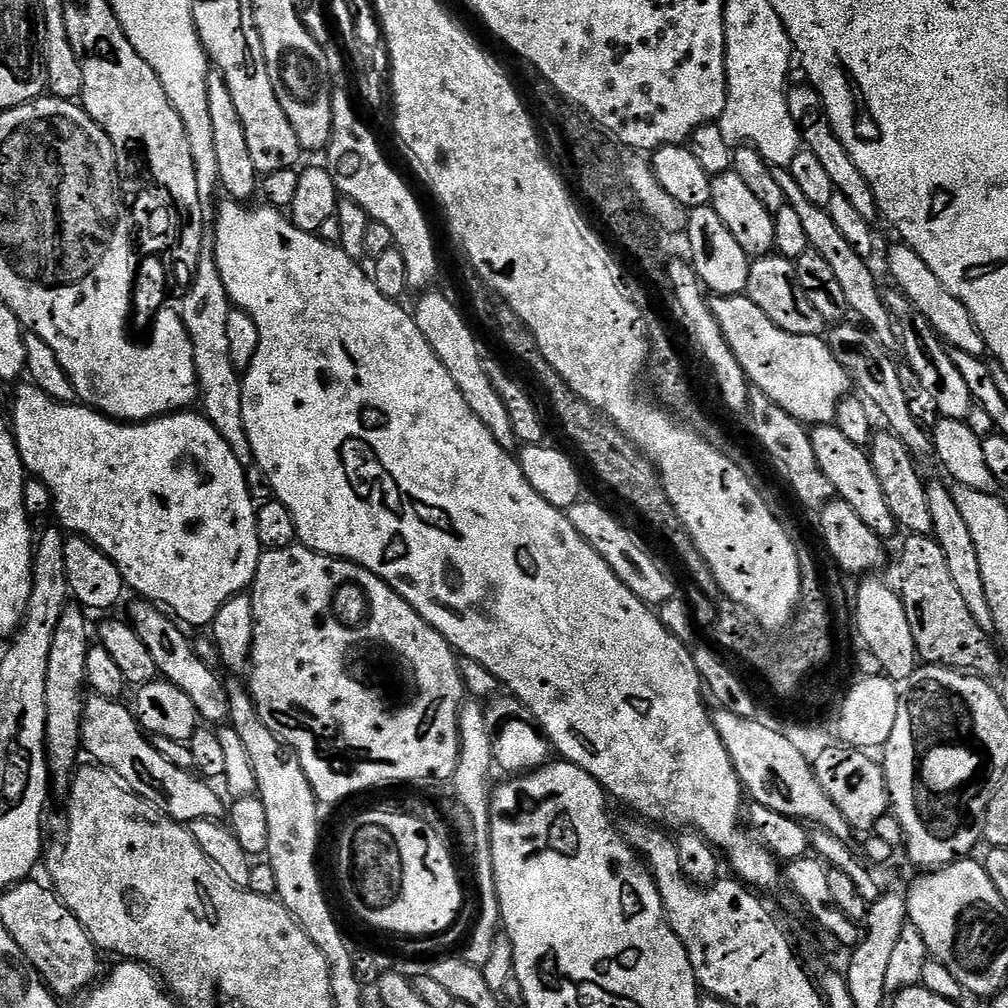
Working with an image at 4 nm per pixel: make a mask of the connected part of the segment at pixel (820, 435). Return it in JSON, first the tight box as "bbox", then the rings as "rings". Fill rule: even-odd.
{"bbox":[810,424,898,538],"rings":[[[822,424],[813,427],[810,432],[814,446],[814,458],[818,458],[818,466],[826,478],[830,478],[833,493],[839,499],[850,502],[851,508],[858,513],[858,518],[870,526],[880,537],[889,538],[898,532],[894,514],[890,510],[890,502],[886,502],[886,494],[882,494],[882,482],[878,482],[878,474],[874,474],[871,455],[865,449],[854,446],[846,434],[835,424]]]}

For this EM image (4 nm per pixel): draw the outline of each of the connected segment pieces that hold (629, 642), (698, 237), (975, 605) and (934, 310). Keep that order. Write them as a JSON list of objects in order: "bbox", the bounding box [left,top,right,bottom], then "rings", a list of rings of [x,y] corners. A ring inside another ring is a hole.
[{"bbox":[214,198,782,890],"rings":[[[231,198],[225,199],[225,204],[219,205],[218,211],[214,217],[216,223],[216,248],[214,247],[214,255],[216,257],[216,265],[222,274],[222,282],[226,286],[226,294],[229,301],[235,307],[240,308],[246,314],[250,314],[250,318],[254,318],[254,322],[258,326],[258,334],[260,341],[258,342],[258,354],[254,354],[254,362],[250,362],[248,371],[243,373],[242,383],[242,422],[246,422],[246,430],[250,438],[250,446],[252,453],[256,459],[255,467],[261,468],[264,471],[264,476],[268,479],[268,484],[272,487],[271,495],[275,499],[280,500],[286,506],[286,510],[290,510],[290,514],[294,514],[294,524],[296,526],[296,534],[299,543],[303,547],[312,549],[313,552],[320,552],[323,556],[335,556],[337,560],[353,560],[354,563],[360,564],[366,570],[370,570],[378,578],[382,578],[395,590],[401,598],[408,603],[422,619],[430,626],[434,626],[434,630],[438,630],[438,634],[442,634],[448,639],[448,643],[461,657],[468,657],[476,660],[497,677],[499,683],[516,699],[523,702],[530,711],[532,711],[532,719],[538,725],[541,732],[548,737],[549,745],[553,749],[560,751],[559,755],[567,760],[570,764],[578,765],[582,770],[586,770],[594,777],[601,788],[609,797],[621,800],[624,804],[629,804],[634,811],[637,812],[637,817],[643,818],[645,821],[651,822],[656,826],[669,826],[668,824],[684,824],[685,829],[699,832],[712,844],[712,847],[719,850],[732,863],[732,868],[737,877],[745,885],[751,886],[753,889],[761,890],[760,888],[772,888],[776,883],[781,883],[782,868],[775,856],[764,847],[763,844],[757,842],[743,827],[742,824],[742,809],[746,804],[746,793],[743,784],[740,783],[738,774],[732,765],[730,754],[726,750],[726,746],[722,742],[722,738],[718,738],[718,730],[712,724],[712,712],[710,708],[704,705],[705,693],[702,691],[702,681],[696,663],[692,657],[689,645],[684,644],[678,638],[674,638],[666,630],[664,623],[660,621],[659,615],[644,601],[639,600],[628,587],[623,584],[614,574],[614,570],[608,565],[603,558],[592,549],[588,543],[582,538],[582,534],[578,534],[578,530],[574,530],[574,526],[568,520],[567,515],[561,509],[554,507],[550,502],[537,494],[530,482],[523,476],[523,470],[520,468],[520,461],[509,449],[498,446],[498,442],[494,442],[494,434],[490,434],[490,430],[486,430],[486,426],[482,426],[482,422],[478,422],[478,418],[474,414],[474,410],[470,410],[470,406],[466,406],[466,398],[462,398],[462,394],[458,390],[458,386],[454,386],[454,378],[450,378],[450,374],[446,370],[446,366],[442,366],[442,362],[434,354],[434,350],[430,346],[430,342],[426,342],[426,338],[422,334],[422,330],[418,330],[416,325],[415,315],[411,311],[408,312],[404,308],[399,308],[401,305],[397,301],[386,298],[378,290],[378,286],[372,280],[371,275],[367,271],[360,269],[361,265],[355,260],[351,260],[339,246],[327,244],[321,240],[319,235],[311,232],[303,232],[292,225],[291,219],[287,215],[282,214],[281,209],[271,206],[263,206],[264,208],[248,208],[243,203],[237,202]]]},{"bbox":[686,206,750,296],"rings":[[[711,206],[691,209],[687,215],[686,239],[688,238],[688,248],[692,251],[690,263],[701,284],[712,296],[739,296],[747,293],[750,258],[744,253],[742,246],[738,246],[734,234],[726,230],[726,222],[718,218]]]},{"bbox":[927,483,995,634],"rings":[[[946,483],[927,485],[930,502],[930,518],[932,519],[932,536],[942,546],[942,554],[946,554],[946,567],[950,569],[950,579],[954,587],[962,594],[970,614],[974,614],[974,622],[982,626],[989,634],[995,633],[994,614],[990,614],[990,602],[986,600],[986,582],[982,582],[982,565],[978,563],[978,550],[974,546],[974,537],[966,526],[966,518],[962,518],[958,506],[952,497],[951,487]]]},{"bbox":[888,242,988,357],"rings":[[[896,242],[896,245],[888,252],[888,272],[892,275],[893,282],[896,283],[893,285],[903,292],[904,297],[924,315],[926,322],[930,322],[930,326],[945,345],[958,350],[966,350],[966,354],[974,354],[978,357],[983,357],[988,352],[986,342],[970,310],[966,310],[964,303],[954,294],[950,294],[946,286],[942,286],[938,274],[934,274],[934,270],[930,270],[930,266],[922,262],[920,255],[911,246]]]}]

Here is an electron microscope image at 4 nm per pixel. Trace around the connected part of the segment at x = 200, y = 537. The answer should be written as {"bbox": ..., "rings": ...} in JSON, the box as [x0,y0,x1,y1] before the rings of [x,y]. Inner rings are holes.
{"bbox":[10,382,262,628],"rings":[[[32,382],[24,383],[19,385],[21,388],[17,390],[16,401],[12,404],[10,427],[12,435],[16,437],[20,460],[24,463],[25,469],[31,475],[33,472],[34,475],[40,476],[41,482],[48,487],[48,492],[52,495],[52,504],[56,507],[57,518],[60,519],[59,527],[65,533],[84,536],[94,546],[98,546],[98,550],[102,550],[102,554],[109,556],[119,566],[125,585],[131,591],[133,588],[137,597],[163,606],[177,621],[183,622],[185,625],[193,624],[196,628],[202,627],[203,624],[204,627],[211,625],[213,618],[218,614],[218,610],[222,610],[224,603],[231,596],[241,595],[251,585],[260,565],[262,551],[256,529],[258,504],[257,501],[252,501],[252,492],[248,489],[249,473],[238,462],[234,450],[230,450],[226,438],[222,438],[222,434],[218,434],[218,430],[209,422],[207,416],[196,410],[181,410],[143,422],[121,422],[79,402],[57,403]]]}

